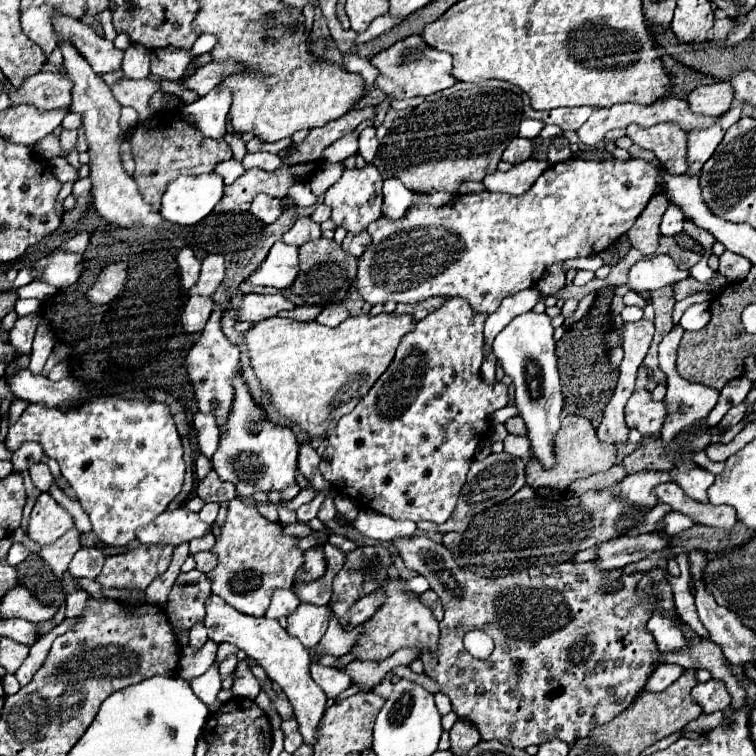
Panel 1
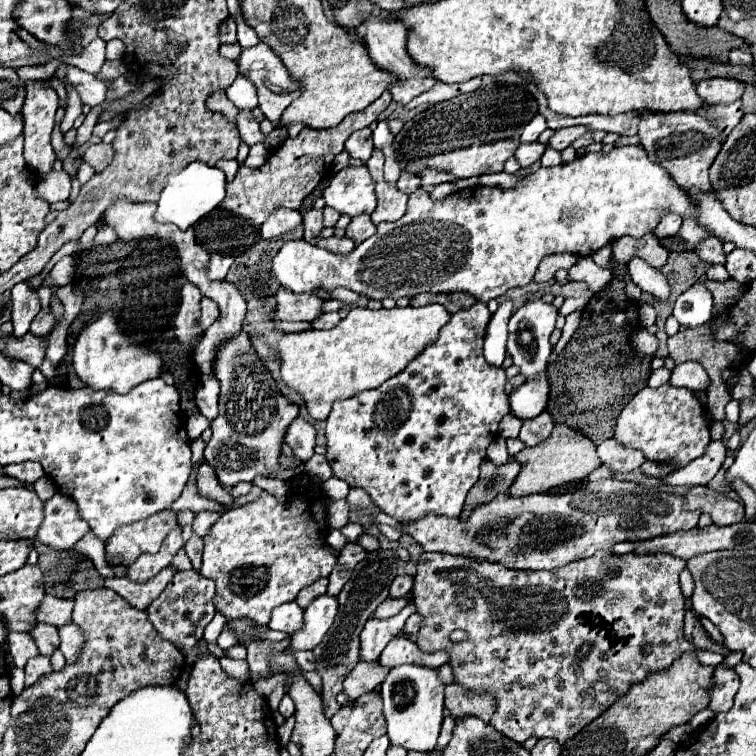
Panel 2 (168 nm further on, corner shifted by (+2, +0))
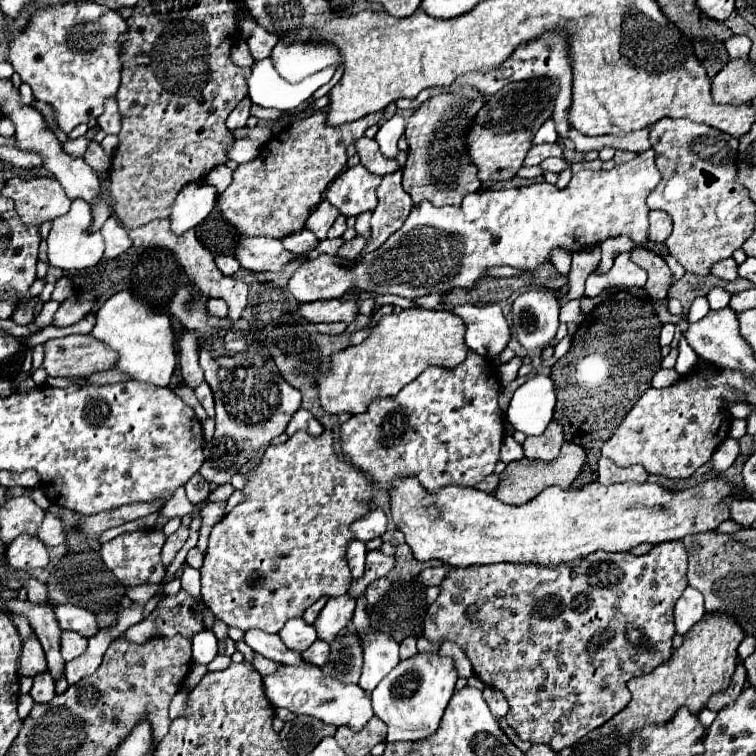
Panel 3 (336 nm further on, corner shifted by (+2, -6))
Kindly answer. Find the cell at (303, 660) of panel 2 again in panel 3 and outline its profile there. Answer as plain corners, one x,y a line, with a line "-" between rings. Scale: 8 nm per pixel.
247,630
245,632
245,644
251,646
253,652
257,652
269,660
281,662
285,666
301,666
301,662
305,662
303,656
289,650
277,634
267,634
261,630

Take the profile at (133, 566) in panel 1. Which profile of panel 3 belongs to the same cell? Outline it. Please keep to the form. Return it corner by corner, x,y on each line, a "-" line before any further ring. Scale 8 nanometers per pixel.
181,526
177,532
173,532
173,534
165,540
165,544
163,544
163,548
161,548
161,564
163,564
165,568
173,562
173,558
177,556
177,552
181,550
181,546
185,544
187,536
189,536
189,528

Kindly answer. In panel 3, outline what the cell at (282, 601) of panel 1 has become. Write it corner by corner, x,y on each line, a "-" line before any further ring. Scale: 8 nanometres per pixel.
293,618
285,622
285,626
279,632
279,638
287,648
303,652
317,640
317,632
311,624
305,624
303,618

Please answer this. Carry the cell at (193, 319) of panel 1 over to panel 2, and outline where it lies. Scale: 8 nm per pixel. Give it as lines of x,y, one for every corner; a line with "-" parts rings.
203,298
201,300
201,324
203,330
207,330
219,316
219,306
211,300
211,298

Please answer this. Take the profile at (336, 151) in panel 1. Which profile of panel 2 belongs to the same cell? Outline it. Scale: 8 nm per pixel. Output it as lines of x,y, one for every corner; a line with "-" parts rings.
363,128
363,130
357,130
349,136
347,144
345,144
347,152
353,156
353,158
359,158
363,162
367,162
373,154
373,140
371,140
371,130
369,128

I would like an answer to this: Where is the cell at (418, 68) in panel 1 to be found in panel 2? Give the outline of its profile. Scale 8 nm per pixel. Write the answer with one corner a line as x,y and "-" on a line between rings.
381,12
381,14
377,14
377,16
371,14
371,16
363,22
363,26
365,26
365,44
367,44
367,48
369,48
371,60
373,60
375,64
379,64
383,70
393,72
393,74
397,76
397,82
391,84
391,88
389,88
393,100
399,102
399,104
409,104
415,96
427,92
437,80
431,78
425,68
413,64
411,56
409,56
407,50
405,50
405,42
407,42
407,30
405,30
405,26
403,26
401,22
397,22
397,20
395,20
395,22
383,22
387,16
389,16
389,12

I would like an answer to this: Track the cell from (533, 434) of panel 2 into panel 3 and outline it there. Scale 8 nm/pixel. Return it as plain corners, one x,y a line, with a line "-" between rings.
552,420
543,434
527,436
523,442
525,458
529,460
553,460
563,444
563,428

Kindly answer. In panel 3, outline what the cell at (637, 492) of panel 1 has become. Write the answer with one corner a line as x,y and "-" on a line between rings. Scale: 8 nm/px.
725,438
725,442
721,442
721,446
717,446
717,450
713,452
709,464
711,464
711,472
713,474
723,474
737,458
739,454
739,442
733,438

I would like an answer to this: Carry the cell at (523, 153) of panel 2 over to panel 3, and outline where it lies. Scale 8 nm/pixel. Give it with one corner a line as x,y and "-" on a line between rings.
547,158
539,166
543,172
561,172
565,168
565,160
563,158

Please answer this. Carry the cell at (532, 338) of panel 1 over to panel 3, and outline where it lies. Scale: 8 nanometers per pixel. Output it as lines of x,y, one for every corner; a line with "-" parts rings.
525,292
513,302
513,330
519,344
533,352
551,344
559,326
559,302
551,292

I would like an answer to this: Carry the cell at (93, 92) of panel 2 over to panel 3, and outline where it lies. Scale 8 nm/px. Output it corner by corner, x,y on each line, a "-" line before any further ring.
105,98
105,110
103,114
97,118
99,128
105,134
117,134
121,128
121,114
117,110
117,100
115,98

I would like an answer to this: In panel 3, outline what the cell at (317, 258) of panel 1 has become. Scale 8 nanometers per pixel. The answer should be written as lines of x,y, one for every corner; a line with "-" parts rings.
355,236
353,240
349,240
349,242
345,242
341,248
339,248
339,256
341,258
357,258
359,254
361,254
361,250
363,250
363,246
365,246
365,238
361,238
361,236

